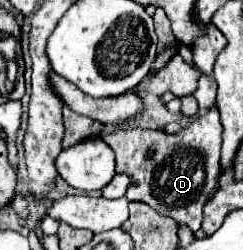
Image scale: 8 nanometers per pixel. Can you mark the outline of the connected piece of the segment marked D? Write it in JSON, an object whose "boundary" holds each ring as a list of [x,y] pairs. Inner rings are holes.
{"boundary":[[[213,107],[203,117],[191,121],[177,135],[167,135],[153,129],[125,129],[105,135],[103,141],[115,153],[117,173],[127,173],[131,177],[131,185],[125,195],[129,201],[143,201],[157,213],[169,215],[177,223],[197,231],[201,227],[201,209],[217,183],[221,133],[223,127],[219,121],[219,111]],[[147,147],[153,147],[155,153],[145,161]]]}

